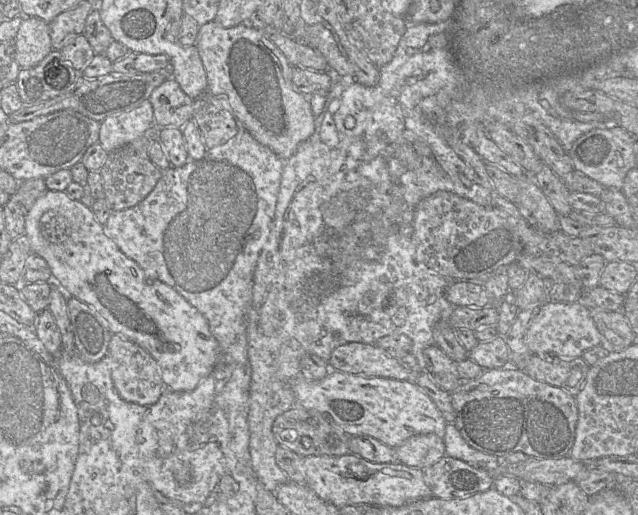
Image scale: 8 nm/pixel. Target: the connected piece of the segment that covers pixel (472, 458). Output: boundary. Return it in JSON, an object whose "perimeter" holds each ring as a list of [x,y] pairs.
{"perimeter":[[[447,423],[443,437],[446,456],[462,460],[474,467],[483,468],[490,462],[501,463],[502,458],[483,453],[471,447],[453,423]]]}

